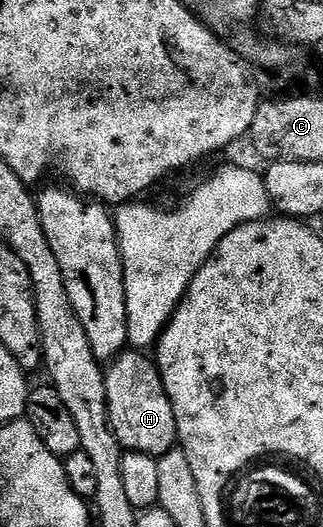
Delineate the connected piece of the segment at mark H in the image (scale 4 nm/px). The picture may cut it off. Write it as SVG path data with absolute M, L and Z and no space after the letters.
M130 348L105 367L108 416L123 451L135 450L159 459L178 446L178 429L155 359L146 357L150 356Z

